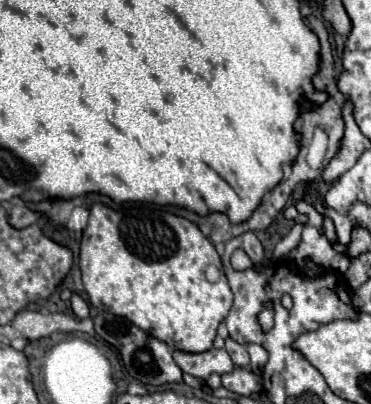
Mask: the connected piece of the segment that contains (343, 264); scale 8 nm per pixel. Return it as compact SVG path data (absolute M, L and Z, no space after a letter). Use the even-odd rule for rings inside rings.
M298 202L296 208L300 214L308 216L308 222L302 232L302 242L290 252L290 262L294 264L294 270L302 270L304 262L310 260L330 272L344 274L350 266L350 260L338 254L328 242L322 226L322 216L308 202Z

